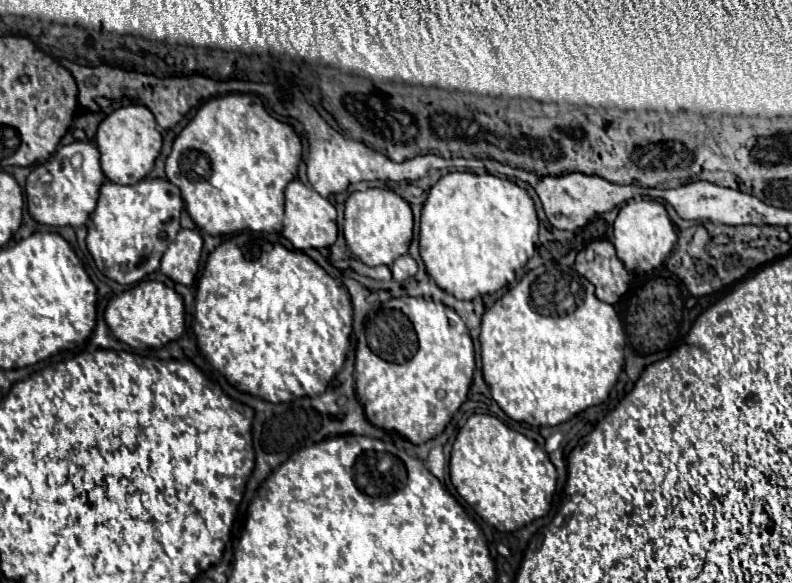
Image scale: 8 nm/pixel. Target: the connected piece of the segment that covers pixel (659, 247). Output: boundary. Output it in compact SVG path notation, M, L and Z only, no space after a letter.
M640 198L630 200L620 208L614 222L614 246L628 270L650 272L658 268L668 258L674 244L676 244L676 230L664 204L660 204L658 200Z

